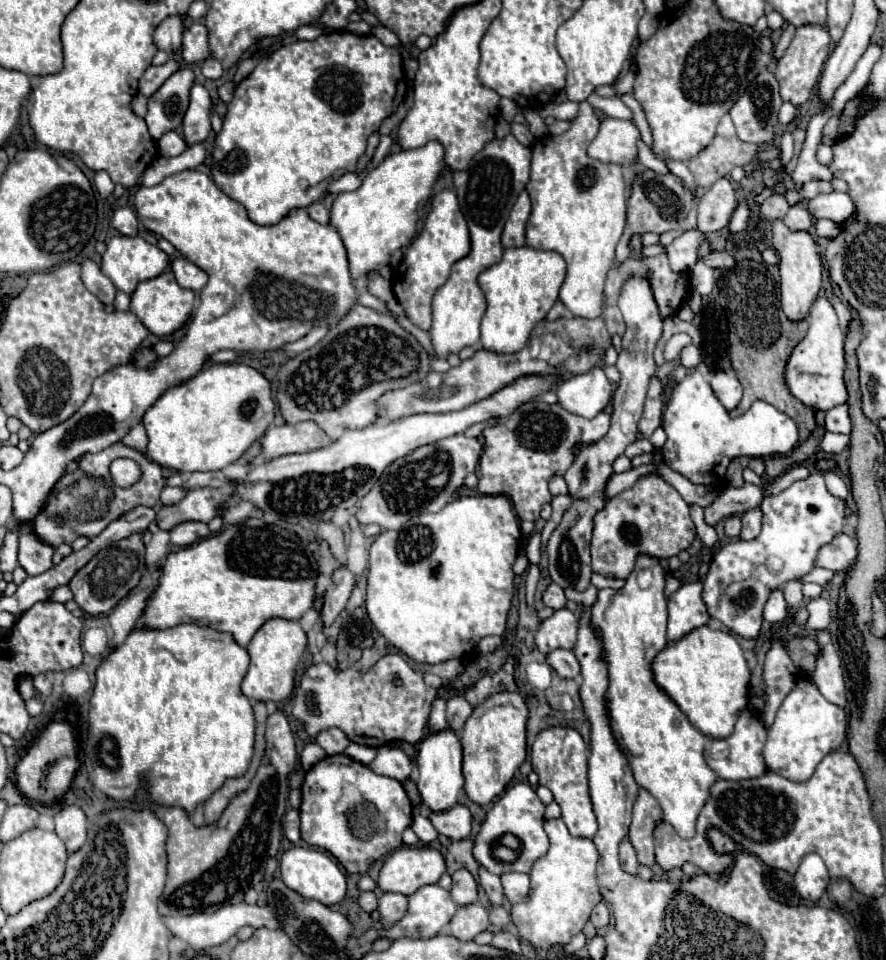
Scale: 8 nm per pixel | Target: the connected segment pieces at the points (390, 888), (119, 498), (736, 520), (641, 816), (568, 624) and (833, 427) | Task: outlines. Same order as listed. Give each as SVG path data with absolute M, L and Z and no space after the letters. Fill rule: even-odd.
M402 846L384 860L376 884L382 892L410 896L426 884L436 884L444 872L446 864L438 850Z
M120 442L112 444L110 448L96 452L96 454L84 454L80 458L80 468L76 472L64 474L56 486L52 488L46 506L42 508L42 512L38 512L38 516L32 520L32 530L34 534L46 542L48 546L60 546L60 544L72 544L78 536L86 536L86 538L94 538L98 536L110 522L118 520L120 516L124 516L126 512L130 512L136 506L150 506L154 508L158 504L160 498L160 490L164 488L164 478L162 478L162 468L150 460L146 460L146 456L138 450L132 450ZM116 458L130 458L134 460L140 470L142 470L142 478L132 484L130 488L120 488L112 482L110 478L110 464ZM88 460L104 460L104 476L94 476L88 472L88 466L82 468L82 462Z
M734 514L734 516L728 516L724 520L724 530L730 538L738 538L740 536L740 528L742 528L742 522L740 522L740 516Z
M640 788L634 802L634 816L628 838L636 850L638 862L644 866L654 866L654 828L662 820L664 816L656 798L648 790Z
M562 608L556 610L548 620L544 620L536 632L536 646L542 654L550 654L556 648L572 650L576 644L578 618Z
M846 404L834 406L826 412L826 430L838 434L850 434L850 414Z

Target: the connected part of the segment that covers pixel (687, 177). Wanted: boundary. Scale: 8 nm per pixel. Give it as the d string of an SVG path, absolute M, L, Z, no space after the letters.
M666 162L670 168L672 168L672 172L676 174L676 176L680 176L686 184L688 184L688 188L692 190L692 194L694 194L694 200L696 200L696 192L694 192L694 178L692 178L692 174L690 174L690 170L686 168L686 164L684 162Z

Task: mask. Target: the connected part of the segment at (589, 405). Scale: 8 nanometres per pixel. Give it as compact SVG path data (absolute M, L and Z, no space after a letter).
M600 366L590 368L584 374L572 374L556 386L558 402L568 410L584 418L594 418L612 400L612 384Z

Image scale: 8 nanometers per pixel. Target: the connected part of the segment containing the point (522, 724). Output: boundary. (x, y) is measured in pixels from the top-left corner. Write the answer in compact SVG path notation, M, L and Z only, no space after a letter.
M516 692L494 694L474 708L474 712L464 724L462 738L460 738L462 752L464 752L464 762L462 762L464 780L466 780L464 790L472 802L486 806L506 790L506 786L514 778L514 772L526 760L527 720L526 702Z

